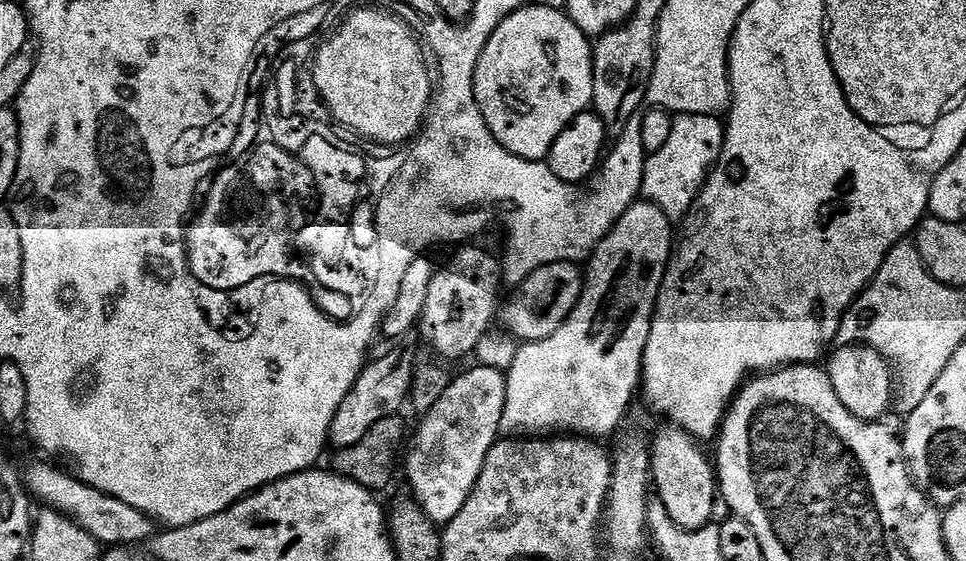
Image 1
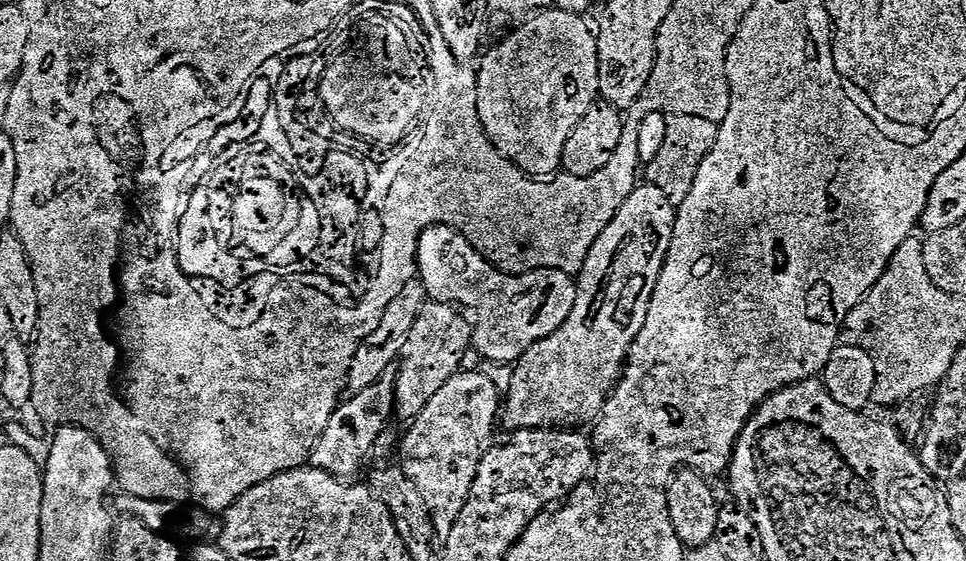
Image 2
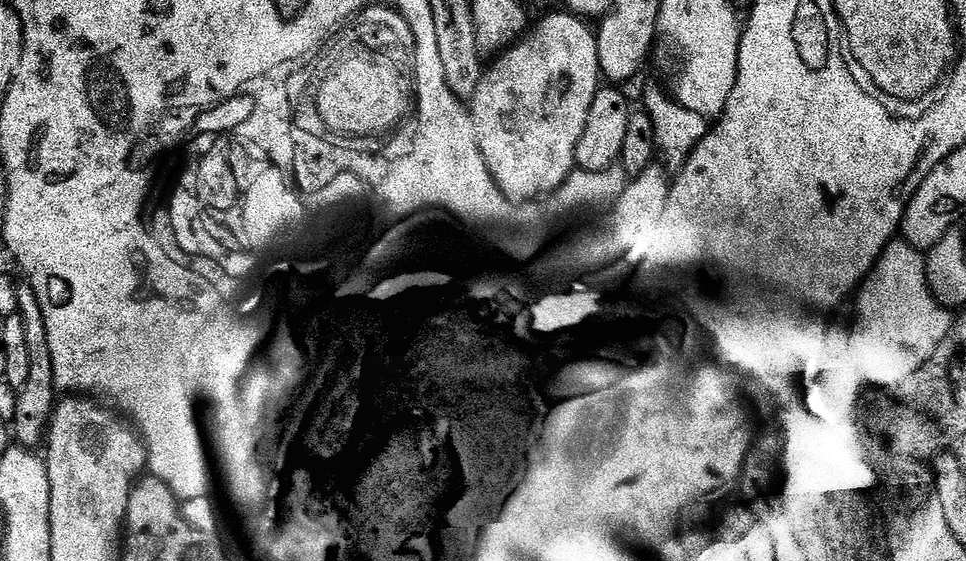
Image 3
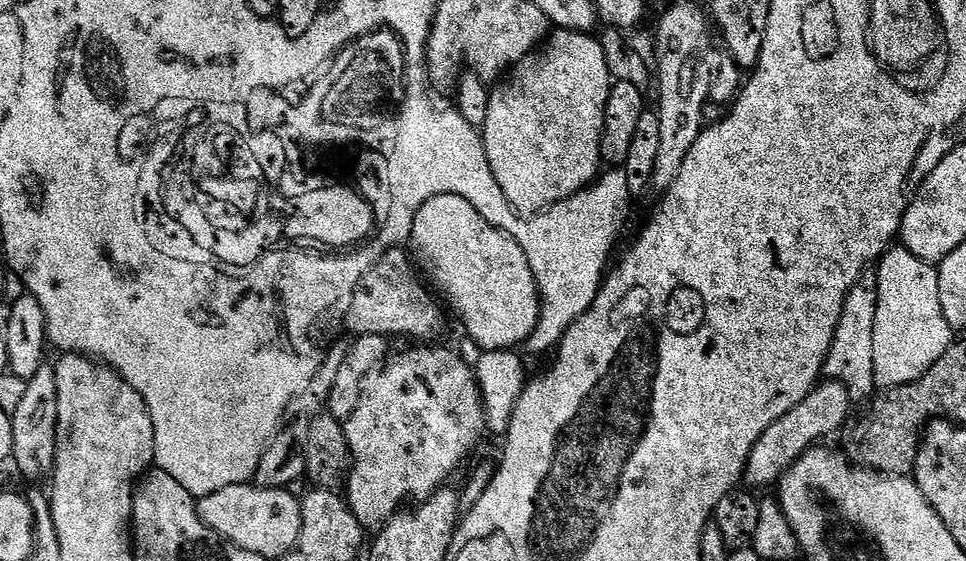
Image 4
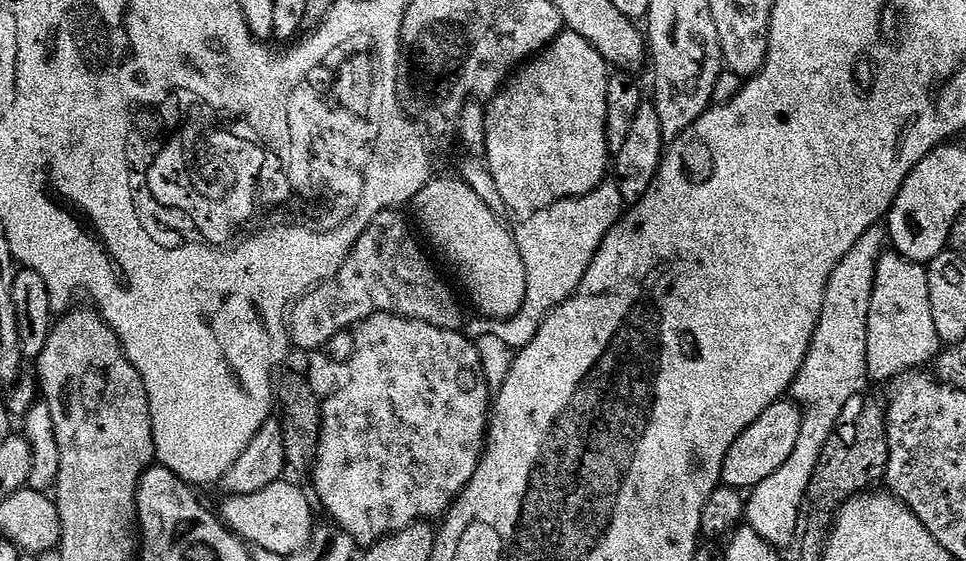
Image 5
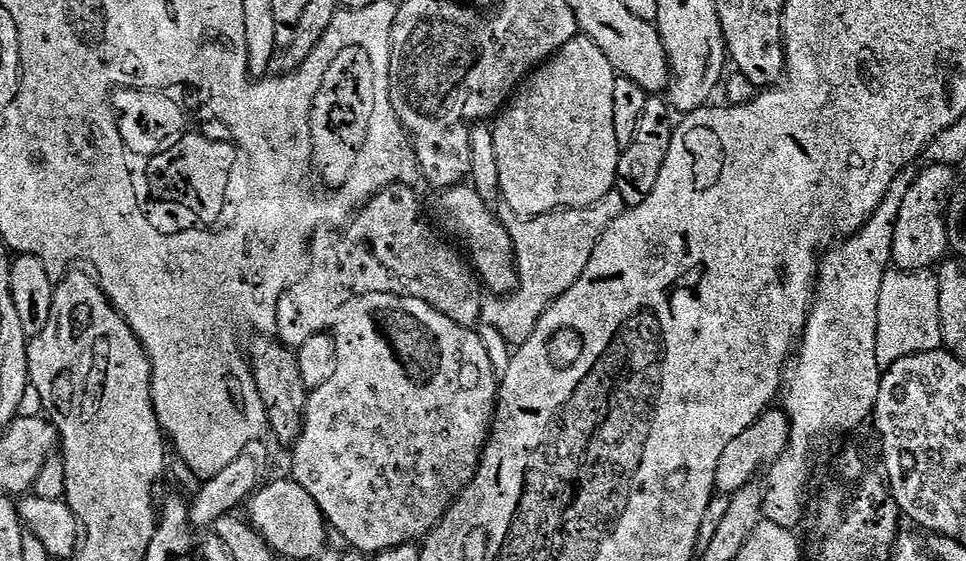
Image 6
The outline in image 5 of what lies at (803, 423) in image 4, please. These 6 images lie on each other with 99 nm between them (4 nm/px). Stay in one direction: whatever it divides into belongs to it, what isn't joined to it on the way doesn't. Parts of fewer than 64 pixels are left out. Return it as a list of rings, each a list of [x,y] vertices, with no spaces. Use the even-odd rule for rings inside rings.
[[[782,398],[777,404],[772,404],[736,439],[734,446],[726,454],[726,462],[722,466],[720,479],[723,487],[737,490],[751,490],[758,486],[758,482],[766,482],[790,454],[794,454],[794,446],[798,446],[798,434],[802,430],[804,414],[801,405],[791,399]]]

